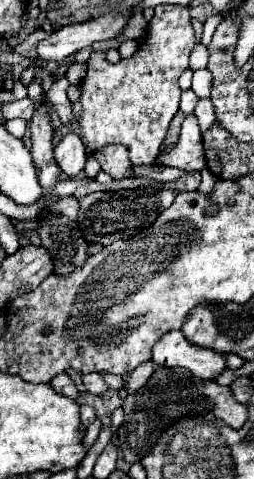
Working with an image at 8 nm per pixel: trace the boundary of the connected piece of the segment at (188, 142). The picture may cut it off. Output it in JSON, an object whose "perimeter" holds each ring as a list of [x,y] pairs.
{"perimeter":[[[191,113],[182,123],[180,138],[167,155],[159,155],[159,161],[163,165],[179,167],[185,171],[201,171],[205,167],[205,153],[203,153],[203,141],[197,125],[197,117]]]}

